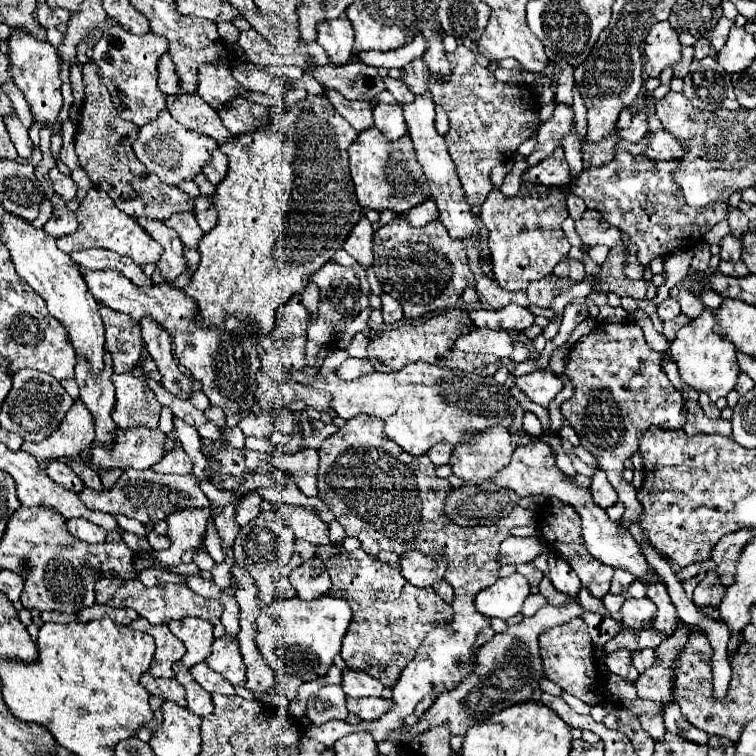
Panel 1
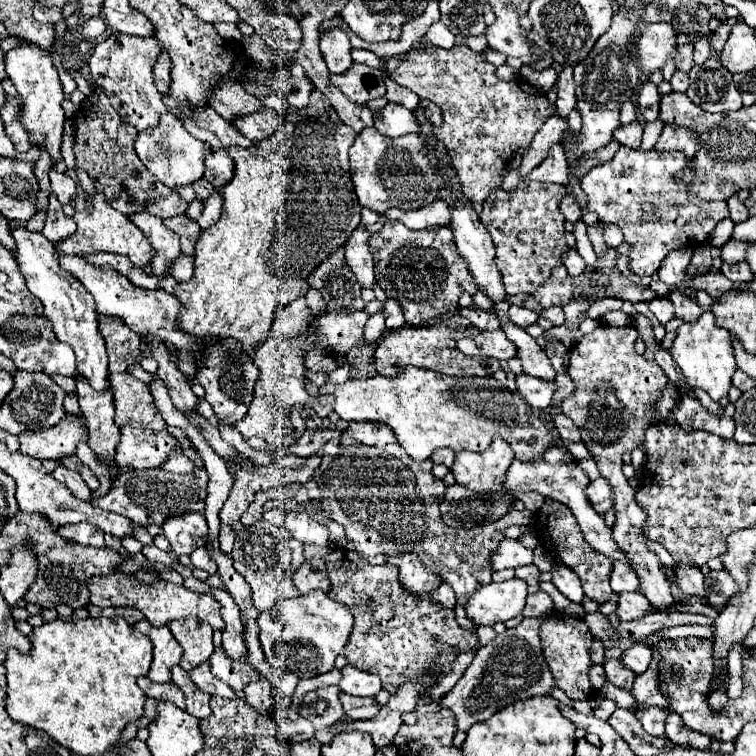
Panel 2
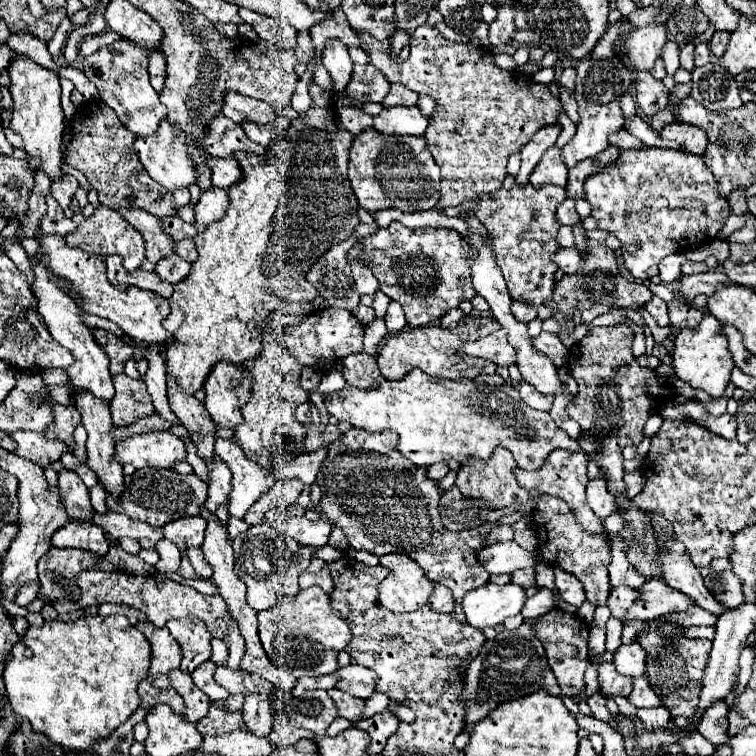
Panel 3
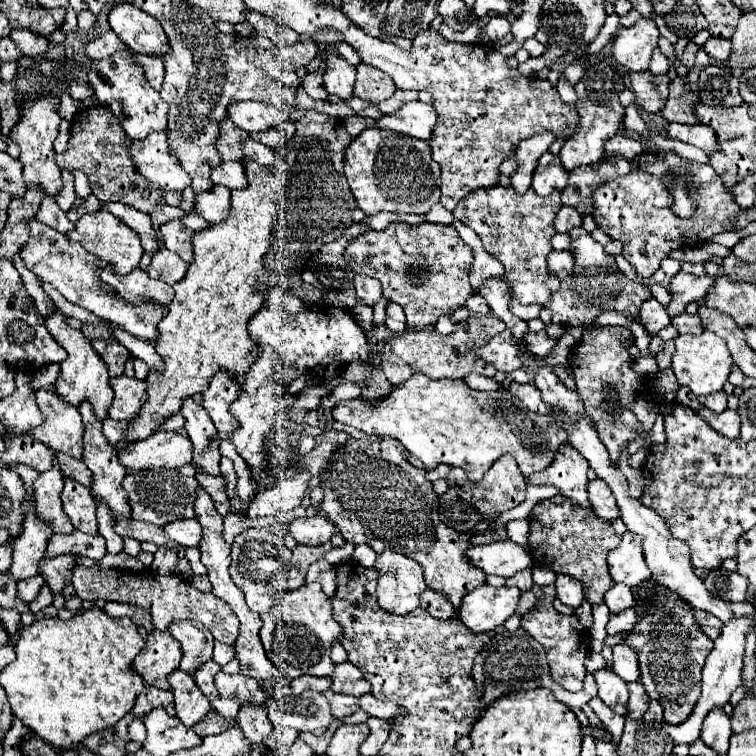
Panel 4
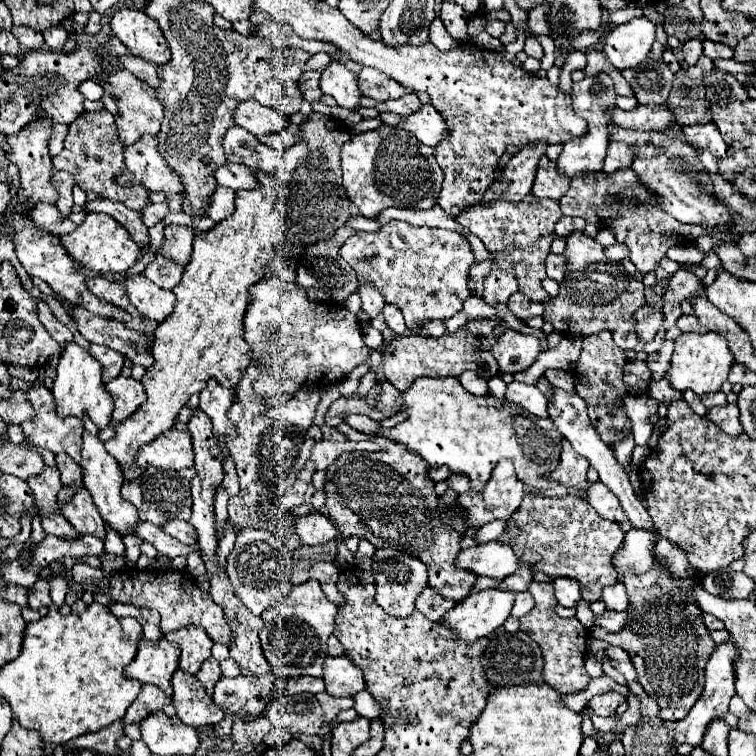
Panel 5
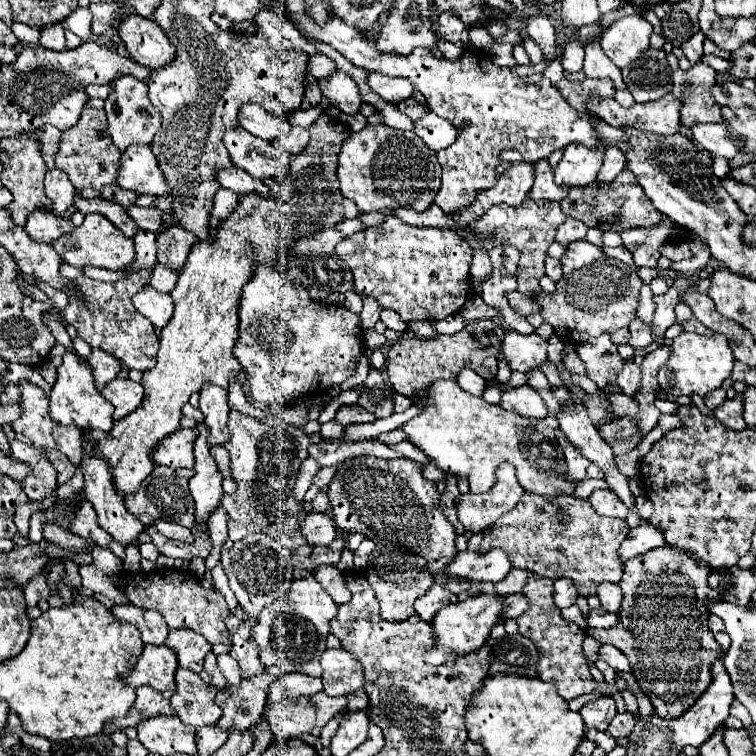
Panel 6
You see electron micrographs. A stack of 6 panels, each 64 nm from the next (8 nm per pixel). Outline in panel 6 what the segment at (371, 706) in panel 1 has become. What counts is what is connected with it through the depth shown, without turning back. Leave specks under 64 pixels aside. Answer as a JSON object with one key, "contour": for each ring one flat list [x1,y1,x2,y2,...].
{"contour":[[318,692,312,696,312,702,316,704,316,712,318,712,318,726,326,726,340,710,344,710,348,706,348,698,346,696,338,696,338,698,330,698,324,692]]}

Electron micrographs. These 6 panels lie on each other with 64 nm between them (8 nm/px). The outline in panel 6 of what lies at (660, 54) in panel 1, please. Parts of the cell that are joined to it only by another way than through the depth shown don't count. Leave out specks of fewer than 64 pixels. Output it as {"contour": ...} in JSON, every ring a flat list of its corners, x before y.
{"contour":[[634,14,608,26,600,38,600,46,618,68,626,68,650,48,650,34,652,24]]}

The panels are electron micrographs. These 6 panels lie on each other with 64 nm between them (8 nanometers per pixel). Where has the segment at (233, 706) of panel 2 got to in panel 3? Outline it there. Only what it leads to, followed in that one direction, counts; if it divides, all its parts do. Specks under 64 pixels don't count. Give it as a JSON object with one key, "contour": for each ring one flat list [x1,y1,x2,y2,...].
{"contour":[[216,702,210,704,208,716,202,718,196,726,202,734,226,734,234,730,248,730,242,720,242,710,226,712,226,708,218,706]]}

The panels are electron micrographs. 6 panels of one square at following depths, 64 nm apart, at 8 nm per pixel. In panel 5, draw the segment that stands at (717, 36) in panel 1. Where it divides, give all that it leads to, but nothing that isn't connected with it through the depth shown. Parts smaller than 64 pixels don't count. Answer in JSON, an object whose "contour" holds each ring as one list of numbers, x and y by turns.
{"contour":[[704,40,704,54,712,60,718,58,732,58,732,48,728,44,722,42,712,42,712,40]]}

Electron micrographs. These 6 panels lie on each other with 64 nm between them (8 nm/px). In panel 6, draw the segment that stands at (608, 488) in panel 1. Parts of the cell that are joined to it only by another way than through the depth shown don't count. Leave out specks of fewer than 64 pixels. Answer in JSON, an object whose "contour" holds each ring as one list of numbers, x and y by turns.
{"contour":[[594,490,590,494,588,502,592,504,592,508,600,516,612,516,612,518,626,518,628,516,628,508,624,508,624,504,620,504,620,500,616,500,614,492]]}

